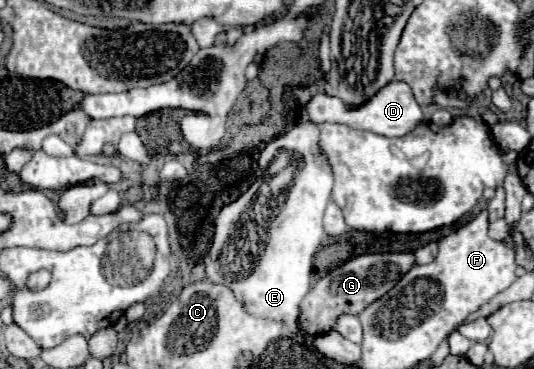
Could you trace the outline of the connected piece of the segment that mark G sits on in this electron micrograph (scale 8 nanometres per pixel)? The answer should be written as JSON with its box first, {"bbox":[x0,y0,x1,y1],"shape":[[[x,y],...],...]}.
{"bbox":[301,252,415,336],"shape":[[[387,252],[387,254],[363,254],[347,260],[335,270],[327,272],[305,296],[301,304],[301,328],[309,336],[323,334],[335,326],[337,316],[341,314],[359,314],[371,302],[387,294],[403,274],[411,270],[415,256],[411,252]]]}

